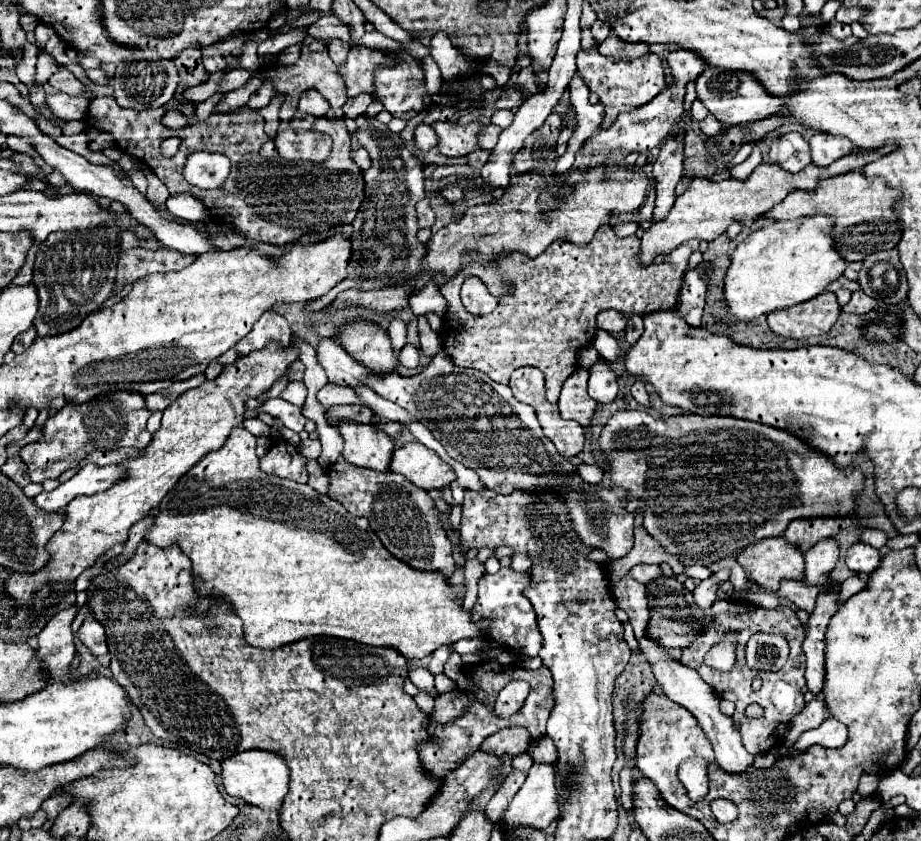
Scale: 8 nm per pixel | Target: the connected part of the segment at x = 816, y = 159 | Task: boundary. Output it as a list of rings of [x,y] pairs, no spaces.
[[[827,133],[811,135],[809,145],[811,145],[811,157],[815,165],[829,165],[839,157],[853,153],[853,145],[849,145],[847,139],[837,139]]]

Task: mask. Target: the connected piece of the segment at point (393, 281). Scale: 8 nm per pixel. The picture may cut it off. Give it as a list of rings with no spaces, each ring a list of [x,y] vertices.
[[[359,115],[355,119],[355,139],[369,151],[371,167],[363,171],[365,177],[365,201],[353,221],[351,235],[351,259],[347,265],[347,277],[335,285],[329,295],[335,299],[347,289],[383,289],[397,287],[403,279],[415,281],[425,271],[425,245],[417,239],[419,221],[415,205],[425,197],[423,193],[423,161],[403,143],[403,139],[389,131],[377,117]]]

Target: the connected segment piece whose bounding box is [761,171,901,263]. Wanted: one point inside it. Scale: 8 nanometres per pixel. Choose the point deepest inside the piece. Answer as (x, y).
(864, 222)

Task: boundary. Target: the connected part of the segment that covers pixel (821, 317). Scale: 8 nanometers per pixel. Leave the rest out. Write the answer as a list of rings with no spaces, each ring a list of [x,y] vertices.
[[[825,291],[805,303],[769,313],[767,323],[781,337],[805,339],[827,333],[837,321],[839,313],[841,305],[837,303],[835,293]]]

